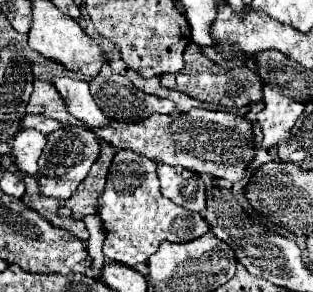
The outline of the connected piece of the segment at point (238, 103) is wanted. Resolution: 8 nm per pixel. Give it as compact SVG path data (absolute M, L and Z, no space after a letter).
M193 43L187 45L185 49L185 69L181 69L181 73L163 75L161 85L167 89L181 91L199 101L223 105L227 109L239 109L239 107L245 107L245 105L251 105L263 99L263 81L251 67L241 67L241 69L231 69L231 71L221 69L217 63L207 59L203 51Z

